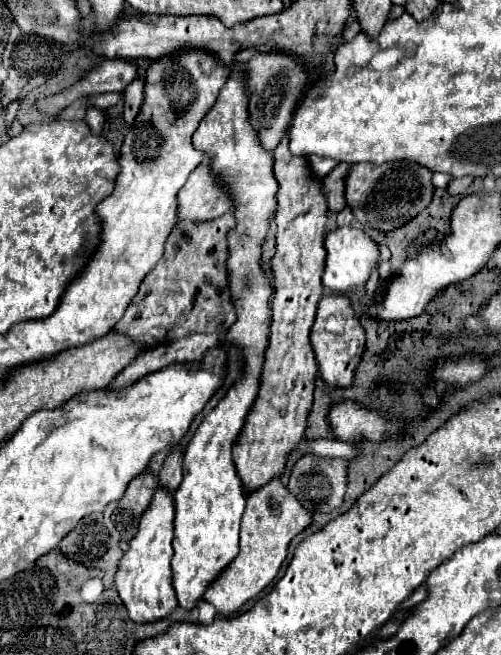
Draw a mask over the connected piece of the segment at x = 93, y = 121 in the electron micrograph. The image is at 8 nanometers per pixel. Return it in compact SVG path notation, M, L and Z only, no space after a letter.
M88 109L86 121L90 123L90 127L92 127L94 133L100 133L102 131L102 125L104 125L104 113L100 109Z

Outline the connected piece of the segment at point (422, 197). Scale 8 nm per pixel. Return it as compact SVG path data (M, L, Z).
M392 161L382 165L356 163L346 177L346 203L352 207L358 223L384 231L396 227L400 217L416 217L424 211L432 201L432 193L432 171L414 161Z

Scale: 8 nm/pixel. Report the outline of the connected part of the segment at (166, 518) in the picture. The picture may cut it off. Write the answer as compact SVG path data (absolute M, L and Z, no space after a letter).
M156 489L154 499L148 511L140 519L140 527L136 537L130 541L128 551L120 559L120 567L116 571L116 589L122 605L128 609L128 615L134 623L154 623L158 619L166 619L176 609L176 595L172 591L172 499L162 495L164 491Z

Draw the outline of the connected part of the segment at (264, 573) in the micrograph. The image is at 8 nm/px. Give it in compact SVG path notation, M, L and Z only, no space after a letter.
M272 479L264 487L248 495L246 511L240 525L240 553L226 567L224 575L204 593L204 601L212 603L220 615L236 613L246 601L256 597L280 571L280 565L286 559L290 541L312 523L312 513L300 505L300 501L290 495L290 491L278 481Z

